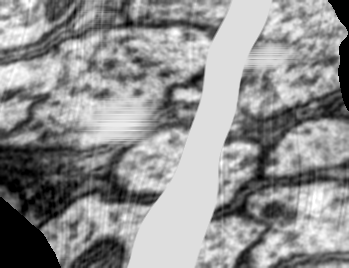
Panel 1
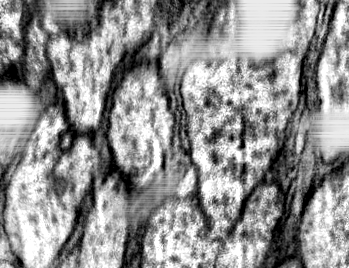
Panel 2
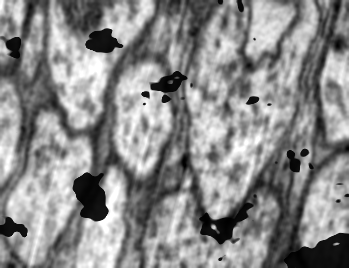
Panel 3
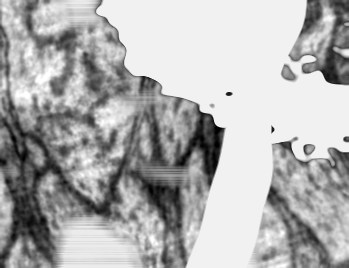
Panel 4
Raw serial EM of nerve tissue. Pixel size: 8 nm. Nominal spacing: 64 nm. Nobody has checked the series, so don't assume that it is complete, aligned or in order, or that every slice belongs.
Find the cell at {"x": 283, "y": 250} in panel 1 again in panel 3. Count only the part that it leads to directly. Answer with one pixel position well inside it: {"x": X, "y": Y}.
{"x": 59, "y": 170}

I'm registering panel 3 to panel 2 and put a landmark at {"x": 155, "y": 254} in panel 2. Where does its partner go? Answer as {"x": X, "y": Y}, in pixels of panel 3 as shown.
{"x": 158, "y": 254}

